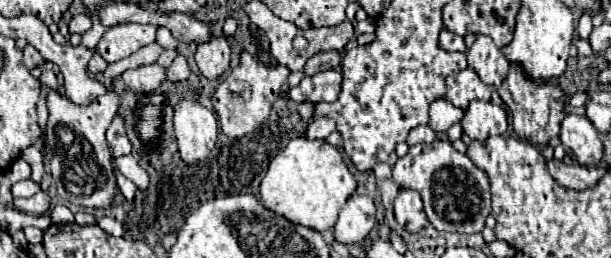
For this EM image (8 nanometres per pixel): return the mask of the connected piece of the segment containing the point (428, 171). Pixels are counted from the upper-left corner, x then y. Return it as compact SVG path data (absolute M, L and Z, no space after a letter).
M447 140L411 146L409 152L393 166L393 180L399 188L413 188L421 194L429 222L441 232L481 232L485 218L491 214L487 174L465 154L459 154Z

